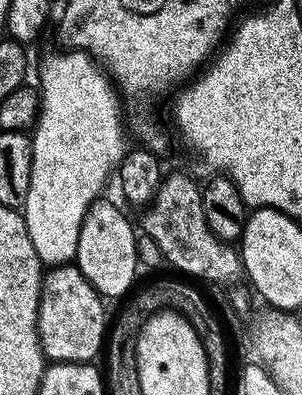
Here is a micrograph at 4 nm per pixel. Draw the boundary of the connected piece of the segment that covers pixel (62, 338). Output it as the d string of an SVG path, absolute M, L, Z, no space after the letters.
M74 263L52 267L44 275L39 299L39 341L44 357L60 364L85 364L105 348L109 331L109 316L103 309L103 296L85 278Z

